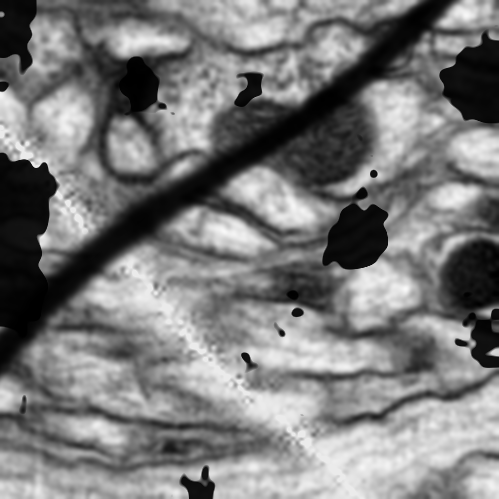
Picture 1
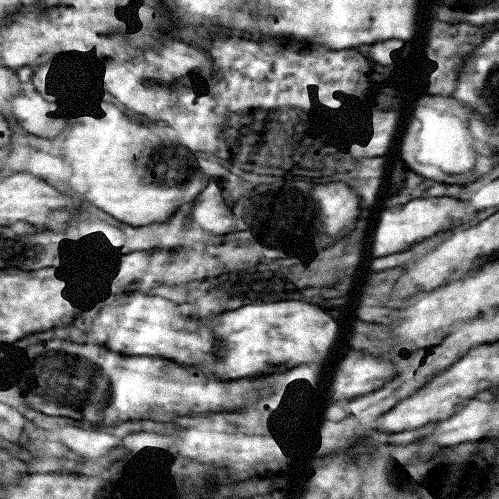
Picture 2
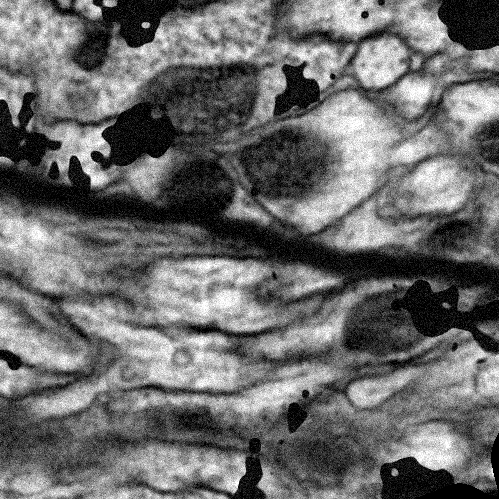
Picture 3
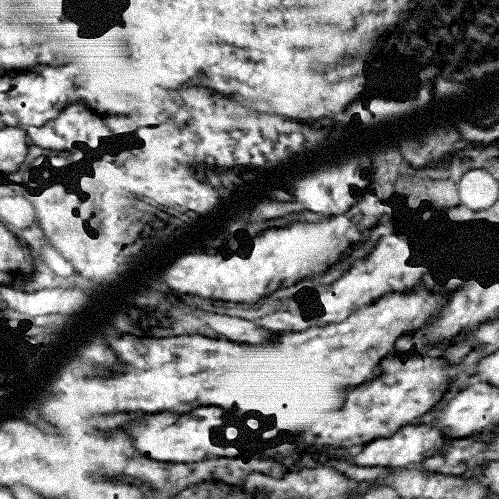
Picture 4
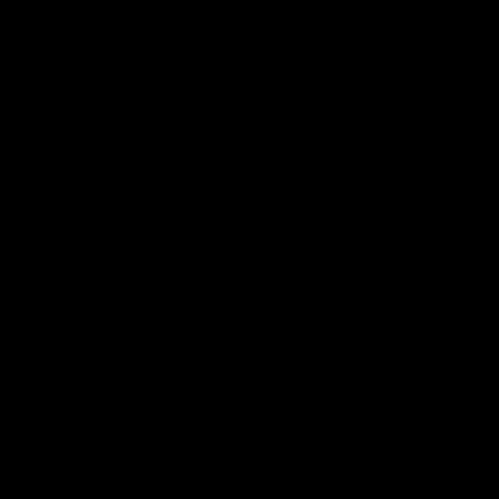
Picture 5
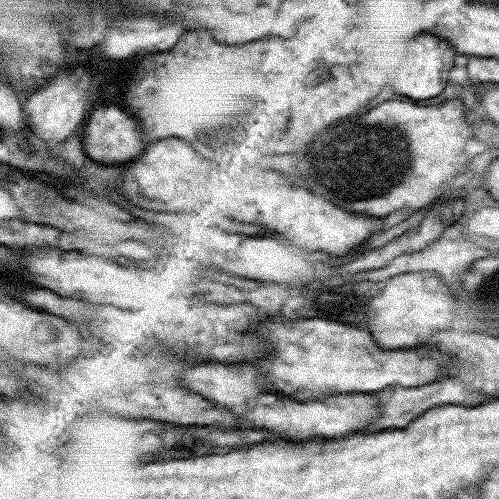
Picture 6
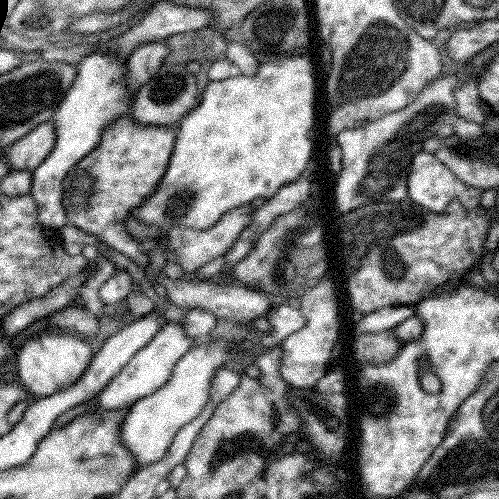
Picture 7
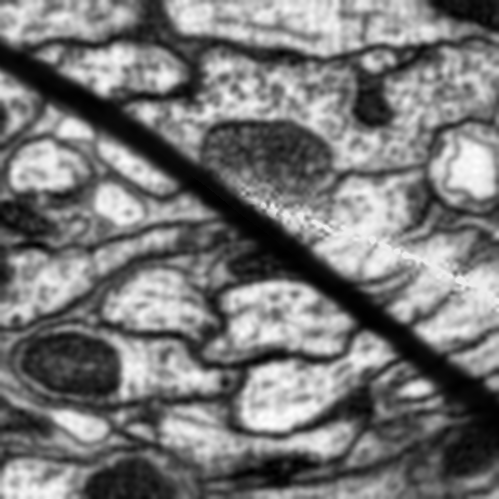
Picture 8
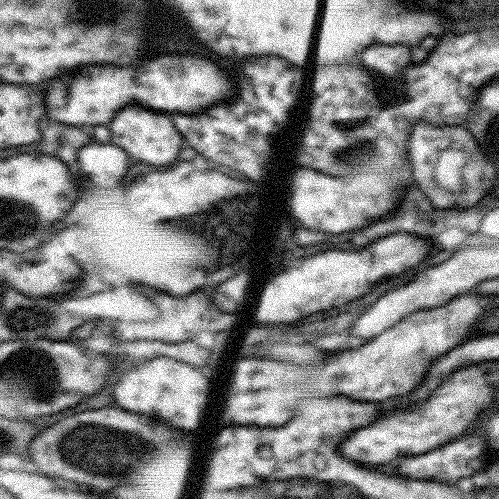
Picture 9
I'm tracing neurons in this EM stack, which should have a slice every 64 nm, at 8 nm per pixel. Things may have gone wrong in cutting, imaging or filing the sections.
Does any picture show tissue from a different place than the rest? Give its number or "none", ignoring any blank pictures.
7

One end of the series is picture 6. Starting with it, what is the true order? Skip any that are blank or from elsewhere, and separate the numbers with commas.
6, 1, 4, 9, 3, 8, 2

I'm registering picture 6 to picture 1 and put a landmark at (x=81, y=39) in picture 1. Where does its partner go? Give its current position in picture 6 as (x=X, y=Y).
(x=75, y=42)

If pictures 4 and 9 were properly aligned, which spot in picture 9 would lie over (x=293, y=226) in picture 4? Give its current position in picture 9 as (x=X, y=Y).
(x=328, y=255)

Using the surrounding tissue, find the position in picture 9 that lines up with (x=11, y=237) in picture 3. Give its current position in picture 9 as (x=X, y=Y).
(x=437, y=341)

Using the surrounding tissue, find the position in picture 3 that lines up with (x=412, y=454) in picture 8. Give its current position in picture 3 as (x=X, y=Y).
(x=51, y=430)

